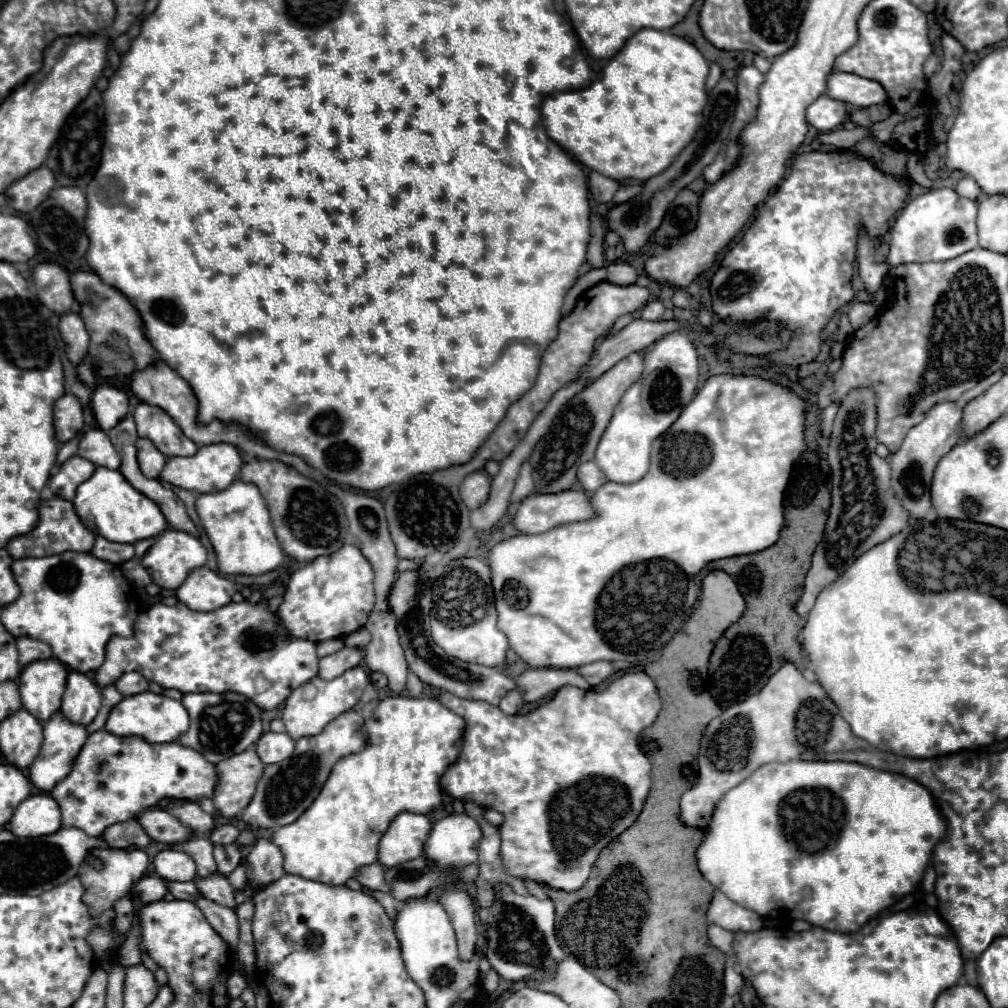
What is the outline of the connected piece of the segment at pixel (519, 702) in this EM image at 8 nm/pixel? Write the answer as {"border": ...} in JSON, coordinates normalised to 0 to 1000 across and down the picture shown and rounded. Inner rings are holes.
{"border":[[[516,683],[506,685],[506,688],[502,688],[496,696],[496,704],[502,708],[512,708],[518,700],[520,700],[520,688]]]}

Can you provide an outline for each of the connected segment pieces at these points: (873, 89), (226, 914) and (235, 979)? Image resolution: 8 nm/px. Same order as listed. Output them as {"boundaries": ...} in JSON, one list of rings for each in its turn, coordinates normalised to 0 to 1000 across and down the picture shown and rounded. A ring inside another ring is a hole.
{"boundaries":[[[[825,71],[821,77],[821,91],[823,97],[831,97],[839,103],[861,107],[867,103],[881,101],[881,93],[877,85],[869,79],[861,79],[849,73],[839,71]]],[[[196,889],[192,893],[192,897],[200,903],[204,913],[208,915],[208,919],[212,919],[212,923],[216,923],[216,927],[220,927],[220,931],[224,931],[224,935],[228,935],[228,940],[234,942],[234,937],[236,937],[236,911],[234,911],[234,905],[230,901],[218,899],[218,897],[202,891],[202,889]]],[[[236,964],[228,966],[228,970],[226,970],[226,986],[228,986],[228,990],[238,990],[242,980],[244,980],[244,974],[242,974],[240,966],[236,966]]]]}

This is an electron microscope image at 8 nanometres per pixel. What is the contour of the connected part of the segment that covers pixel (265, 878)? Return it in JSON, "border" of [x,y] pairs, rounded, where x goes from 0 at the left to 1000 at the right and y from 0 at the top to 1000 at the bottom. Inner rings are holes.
{"border":[[[262,831],[254,833],[254,837],[248,841],[244,849],[244,869],[246,869],[246,879],[242,881],[244,891],[250,891],[254,883],[282,869],[282,853],[276,839]]]}

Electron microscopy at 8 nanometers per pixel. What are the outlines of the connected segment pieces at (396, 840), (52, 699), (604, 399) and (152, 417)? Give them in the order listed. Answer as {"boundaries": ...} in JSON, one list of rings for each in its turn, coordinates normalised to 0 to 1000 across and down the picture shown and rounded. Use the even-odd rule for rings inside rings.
{"boundaries":[[[[395,808],[379,827],[379,833],[375,837],[375,855],[387,861],[419,849],[419,839],[425,831],[427,821],[429,817],[421,808]]],[[[38,655],[18,673],[22,700],[40,716],[48,716],[62,698],[67,663],[58,655]]],[[[625,351],[617,359],[607,363],[601,371],[597,371],[593,377],[583,381],[558,405],[558,409],[550,415],[546,429],[532,440],[526,452],[526,460],[530,464],[528,474],[532,490],[554,490],[558,486],[567,484],[575,460],[589,456],[589,446],[607,415],[609,403],[615,399],[617,391],[635,375],[635,371],[637,371],[637,353]]],[[[139,399],[131,413],[137,423],[137,433],[149,435],[163,452],[192,452],[196,448],[196,442],[181,431],[179,423],[161,405]]]]}

